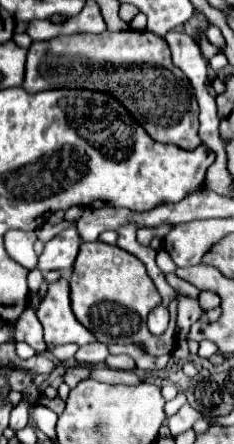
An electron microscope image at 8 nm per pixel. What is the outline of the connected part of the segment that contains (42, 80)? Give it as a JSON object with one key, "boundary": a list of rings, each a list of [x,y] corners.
{"boundary":[[[121,31],[109,35],[69,35],[53,41],[33,41],[27,53],[25,79],[21,85],[29,93],[47,89],[99,89],[119,97],[131,115],[159,143],[173,143],[181,149],[201,145],[197,135],[197,99],[189,79],[171,61],[163,37],[149,31]]]}

